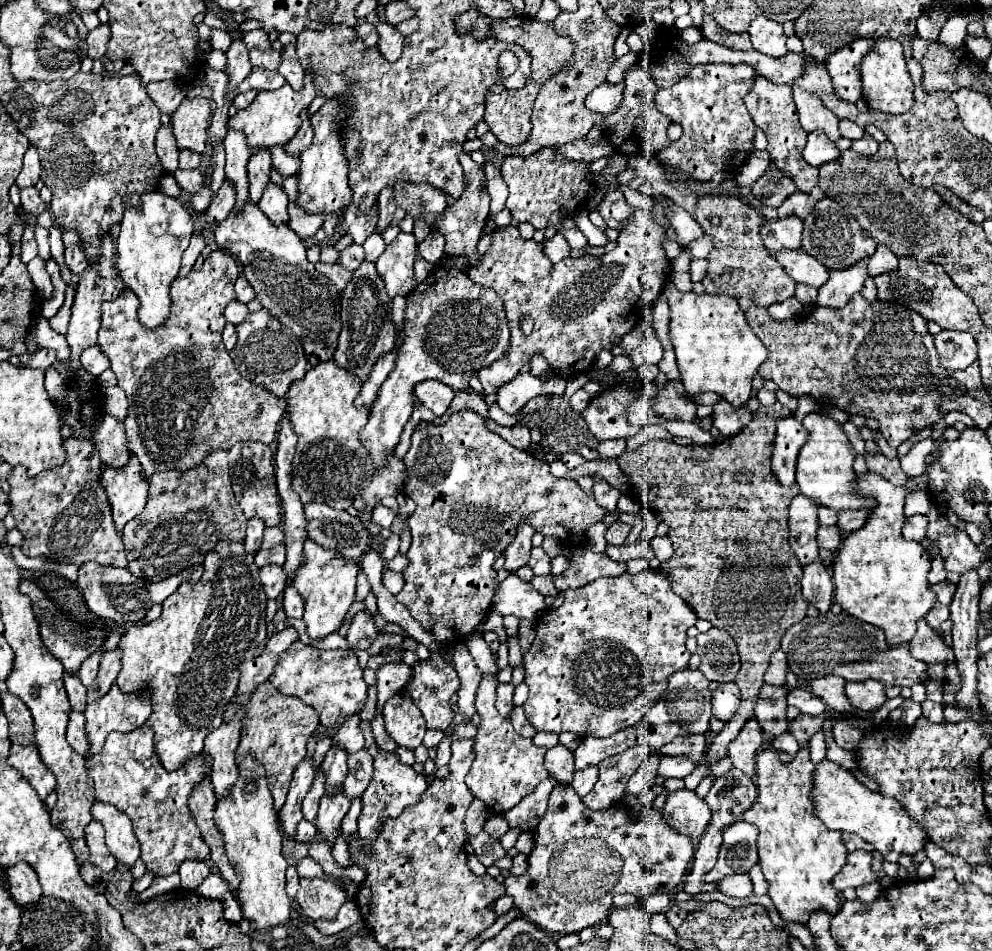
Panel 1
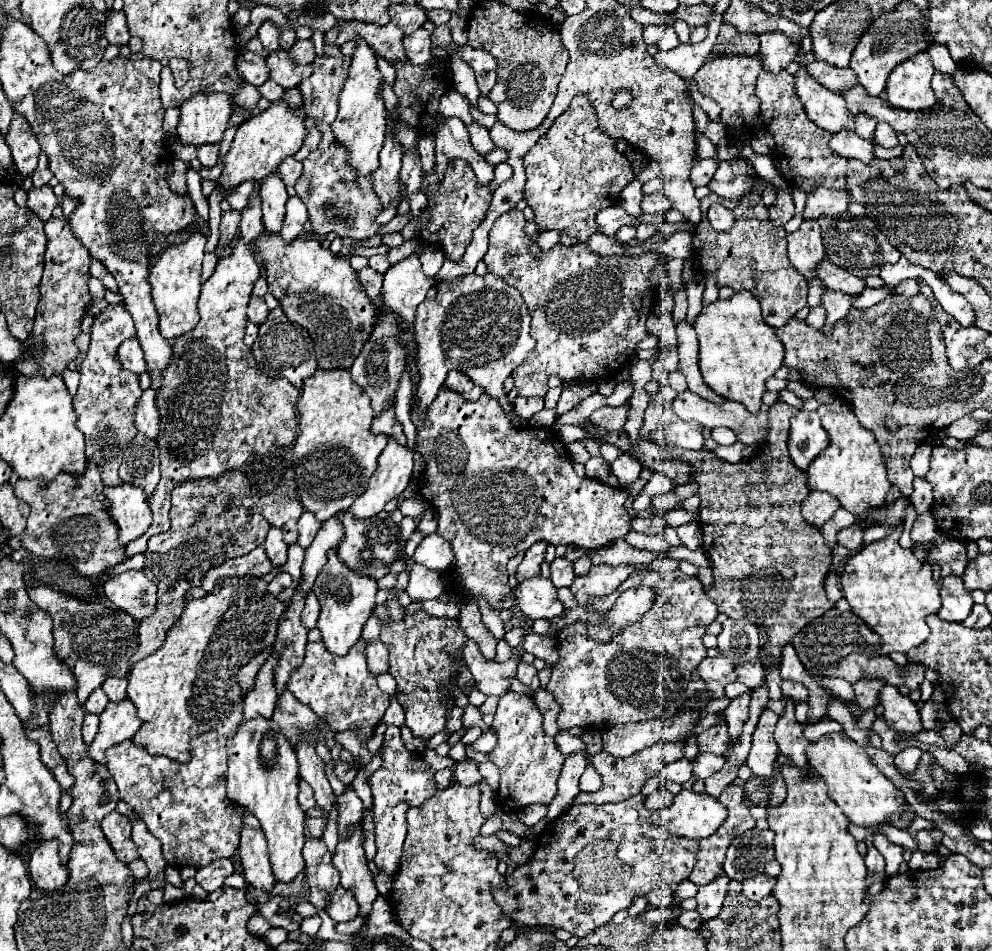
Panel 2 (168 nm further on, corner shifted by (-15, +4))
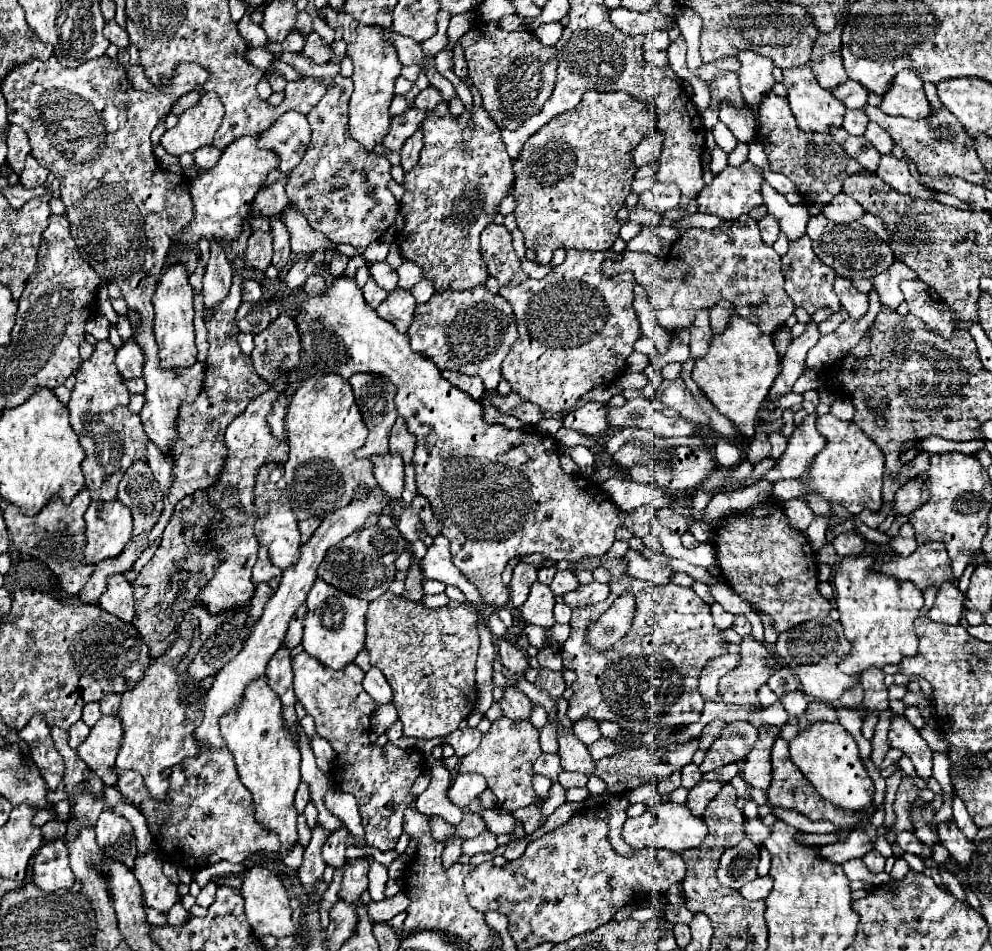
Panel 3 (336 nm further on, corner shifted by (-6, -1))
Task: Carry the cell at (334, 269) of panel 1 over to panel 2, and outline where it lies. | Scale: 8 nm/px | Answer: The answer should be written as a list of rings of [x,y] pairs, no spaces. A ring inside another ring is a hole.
[[[363,268],[357,272],[357,278],[363,286],[363,292],[369,296],[369,298],[375,298],[379,296],[381,292],[381,286],[383,286],[383,276],[371,268]]]

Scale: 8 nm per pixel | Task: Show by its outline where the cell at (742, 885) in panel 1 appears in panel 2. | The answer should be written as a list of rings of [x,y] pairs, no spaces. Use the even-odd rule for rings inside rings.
[[[757,874],[751,880],[743,880],[743,894],[749,900],[761,900],[771,894],[773,886],[775,886],[775,878],[767,874]]]

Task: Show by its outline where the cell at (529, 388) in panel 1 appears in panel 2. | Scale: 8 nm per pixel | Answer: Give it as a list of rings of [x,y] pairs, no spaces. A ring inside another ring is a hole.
[[[517,396],[513,404],[515,404],[515,412],[521,418],[531,418],[535,412],[539,412],[543,408],[543,398],[523,398],[523,396]]]

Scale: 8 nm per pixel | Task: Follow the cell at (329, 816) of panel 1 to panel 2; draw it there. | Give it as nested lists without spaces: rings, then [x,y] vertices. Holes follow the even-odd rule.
[[[351,826],[347,828],[351,830],[351,836],[347,836],[347,840],[343,840],[343,836],[339,836],[335,854],[333,854],[333,864],[341,874],[341,886],[353,890],[361,914],[367,916],[371,912],[371,904],[377,898],[377,888],[373,884],[373,876],[367,868],[367,858],[363,852],[363,834],[361,834],[361,826]]]

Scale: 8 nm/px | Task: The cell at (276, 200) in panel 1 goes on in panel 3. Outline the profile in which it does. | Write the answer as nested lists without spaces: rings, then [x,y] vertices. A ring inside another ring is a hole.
[[[278,215],[272,217],[272,241],[274,241],[274,257],[272,265],[276,265],[278,271],[284,271],[290,263],[290,233],[286,225],[278,219]]]

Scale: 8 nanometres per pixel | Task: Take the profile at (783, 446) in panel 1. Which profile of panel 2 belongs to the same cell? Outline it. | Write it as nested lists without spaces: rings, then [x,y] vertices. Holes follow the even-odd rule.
[[[799,412],[791,418],[789,456],[799,470],[807,470],[829,444],[829,436],[821,426],[817,412]]]

